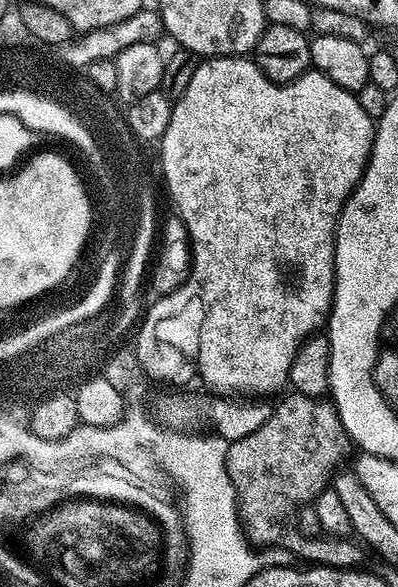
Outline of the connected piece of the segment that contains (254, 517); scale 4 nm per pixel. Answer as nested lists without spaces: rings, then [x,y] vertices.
[[[292,391],[271,409],[271,416],[253,434],[227,445],[227,472],[233,482],[239,506],[240,527],[248,543],[257,548],[289,548],[302,553],[303,537],[297,529],[298,514],[302,507],[314,503],[340,471],[349,452],[353,450],[351,436],[344,428],[332,401],[327,398],[302,396]]]

